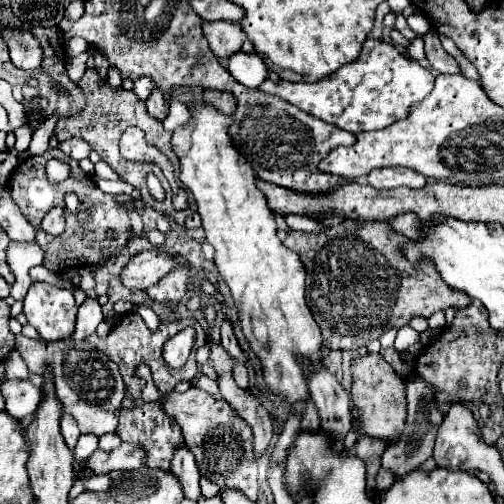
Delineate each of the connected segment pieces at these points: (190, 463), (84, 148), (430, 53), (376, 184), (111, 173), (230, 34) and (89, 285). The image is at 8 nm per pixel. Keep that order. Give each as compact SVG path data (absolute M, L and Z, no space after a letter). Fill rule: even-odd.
M181 446L173 452L173 462L171 462L171 472L177 474L177 478L181 480L183 492L187 498L197 500L201 496L199 490L199 470L193 458L193 452L187 446Z
M69 138L69 140L61 142L59 146L61 146L61 150L63 150L67 156L71 156L73 160L83 160L83 158L89 158L89 154L91 154L89 142L85 142L85 140L81 140L81 138Z
M427 32L423 40L425 40L425 58L431 64L431 68L435 68L441 74L457 74L457 72L461 72L459 66L457 66L457 62L455 62L455 58L449 56L443 50L437 34Z
M389 166L381 170L373 170L367 176L367 182L373 188L423 188L427 184L427 178L423 174L417 174L413 170L405 170L401 166Z
M99 161L95 164L95 173L102 179L118 181L119 175L105 162Z
M203 22L203 32L217 58L229 58L247 40L241 26L233 22Z
M86 266L79 267L78 269L81 281L79 286L84 291L91 291L95 287L95 274L92 273Z

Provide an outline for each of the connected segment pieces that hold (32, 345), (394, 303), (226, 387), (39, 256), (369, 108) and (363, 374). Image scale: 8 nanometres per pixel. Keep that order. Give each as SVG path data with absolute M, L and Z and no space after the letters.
M15 336L15 342L31 374L43 374L47 368L51 368L55 396L61 402L63 412L71 414L77 420L81 434L103 436L107 432L115 432L121 400L125 396L125 384L119 366L109 356L101 354L101 350L97 348L91 348L87 342L45 342L25 336Z
M345 220L323 234L293 232L289 236L289 248L299 254L307 272L307 306L323 332L325 346L331 350L357 350L391 328L407 326L415 316L429 318L439 310L461 310L471 304L469 296L447 288L445 282L437 278L439 274L433 270L433 266L421 266L421 270L413 268L411 262L401 254L405 240L405 236L393 232L389 226L385 226L385 222L367 220Z
M213 344L213 354L211 360L215 360L215 368L219 372L219 388L221 388L221 396L231 404L231 408L237 412L239 418L243 418L251 430L253 430L253 452L255 458L259 460L265 450L269 448L271 436L273 436L273 424L269 414L265 412L265 408L243 388L239 388L233 378L231 378L231 368L233 364L227 362L229 354L223 352L221 348L215 348Z
M9 242L7 246L7 264L15 274L15 282L11 286L11 296L15 300L23 300L29 286L33 284L29 278L29 268L43 262L43 252L37 242Z
M367 40L357 62L341 66L341 70L333 72L329 78L321 78L319 82L313 83L283 80L279 84L267 78L261 84L261 90L281 96L283 100L299 106L311 116L339 126L341 130L359 134L365 130L381 130L409 116L409 108L421 102L431 92L433 82L435 78L427 68L399 54L395 46L385 44L383 40Z
M365 354L353 360L351 374L353 374L351 400L353 400L353 406L361 410L361 424L365 428L365 434L385 440L387 444L397 442L397 438L403 434L405 418L407 418L405 378L397 376L397 372L383 360L381 354Z

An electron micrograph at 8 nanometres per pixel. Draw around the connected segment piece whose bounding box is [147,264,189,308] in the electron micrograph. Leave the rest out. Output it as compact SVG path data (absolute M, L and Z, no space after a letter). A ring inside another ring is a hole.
M183 264L181 268L169 272L161 282L147 288L147 294L153 302L175 308L179 306L179 302L187 292L187 280L189 280L189 266Z

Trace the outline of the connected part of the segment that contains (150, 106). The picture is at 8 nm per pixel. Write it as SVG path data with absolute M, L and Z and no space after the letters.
M153 88L149 98L145 100L147 104L147 112L153 114L153 118L159 118L159 120L165 120L165 100L163 100L163 94L161 90Z

